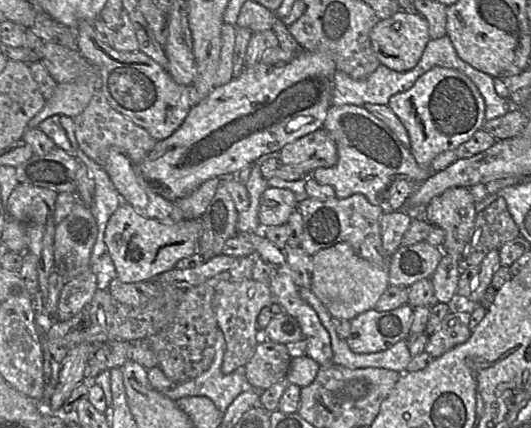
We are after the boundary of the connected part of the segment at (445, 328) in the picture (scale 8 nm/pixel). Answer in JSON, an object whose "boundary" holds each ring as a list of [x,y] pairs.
{"boundary":[[[450,311],[436,331],[428,337],[424,352],[437,358],[465,343],[472,333],[470,320],[471,314],[469,312]]]}

